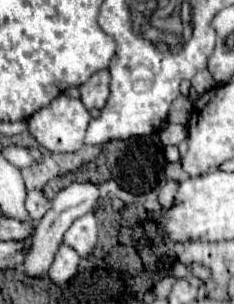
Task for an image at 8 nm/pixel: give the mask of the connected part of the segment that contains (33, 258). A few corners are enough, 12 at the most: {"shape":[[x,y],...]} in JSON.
{"shape":[[71,183],[37,223],[25,273],[41,277],[69,225],[99,199],[99,185]]}

